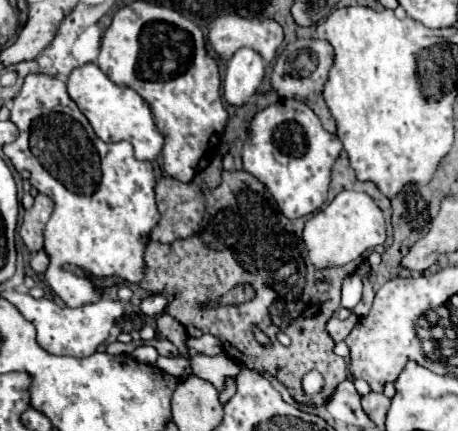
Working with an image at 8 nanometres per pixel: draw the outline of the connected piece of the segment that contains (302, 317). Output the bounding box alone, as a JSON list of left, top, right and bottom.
[138,171,358,407]

